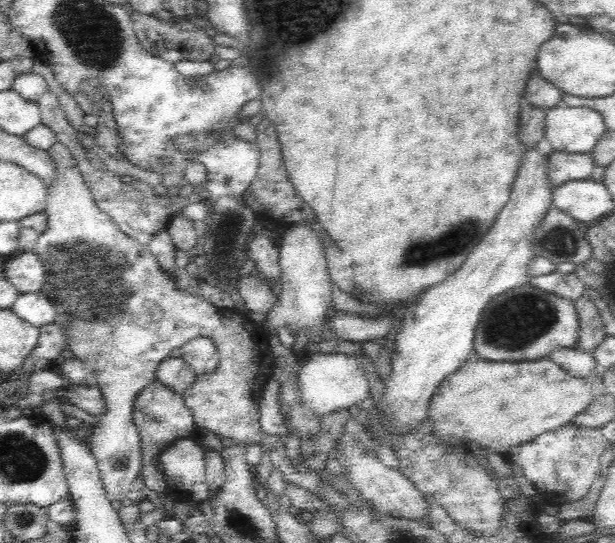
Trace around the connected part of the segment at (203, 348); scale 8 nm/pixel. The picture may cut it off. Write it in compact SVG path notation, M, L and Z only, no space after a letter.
M197 337L182 344L181 358L190 365L196 376L211 374L219 365L216 344L209 337Z

